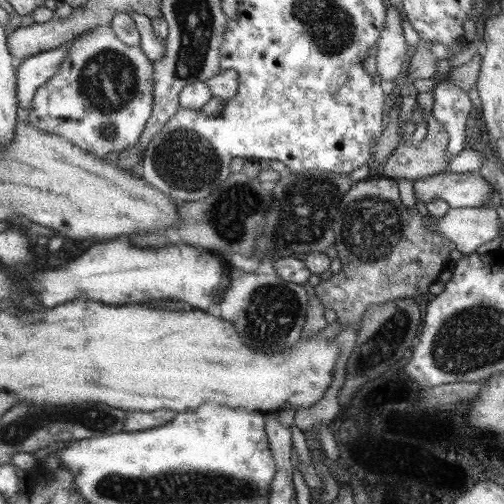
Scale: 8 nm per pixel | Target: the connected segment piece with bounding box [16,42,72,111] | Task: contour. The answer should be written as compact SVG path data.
M72 42L58 49L41 53L39 56L29 56L20 63L19 82L16 82L20 108L30 110L37 89L47 84L48 80L58 72L61 60L65 54L68 54L70 46Z

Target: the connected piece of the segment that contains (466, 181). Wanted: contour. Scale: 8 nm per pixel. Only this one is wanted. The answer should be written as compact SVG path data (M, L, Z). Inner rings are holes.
M448 171L435 174L423 179L413 181L415 198L428 204L432 200L445 200L450 209L454 208L476 208L483 205L484 201L495 200L495 186L492 186L481 174L468 173L449 173Z

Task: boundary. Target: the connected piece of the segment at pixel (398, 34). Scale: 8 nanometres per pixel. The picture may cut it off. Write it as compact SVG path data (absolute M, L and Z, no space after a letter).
M394 6L388 7L388 18L380 34L379 45L374 51L377 75L384 80L398 82L398 75L406 59L407 45L402 28L401 16Z

